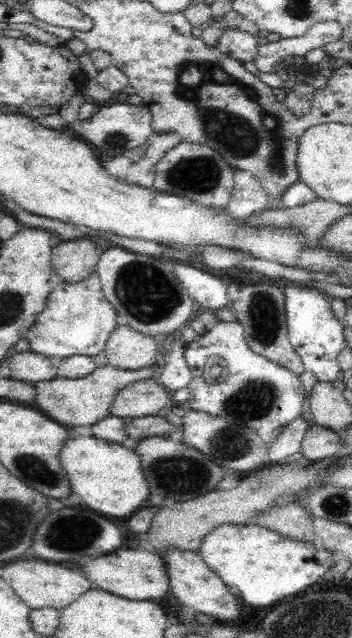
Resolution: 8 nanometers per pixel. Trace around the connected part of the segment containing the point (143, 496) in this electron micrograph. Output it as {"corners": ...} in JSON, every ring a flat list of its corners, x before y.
{"corners":[[94,436,67,437,59,449,58,460,62,474,65,474,69,480,70,491,77,493,81,503,91,507,93,511,103,513,103,515,113,515,113,517,125,517,137,511,141,506,147,505,149,495,147,481,141,472,139,456,132,449,126,449,120,444]]}

